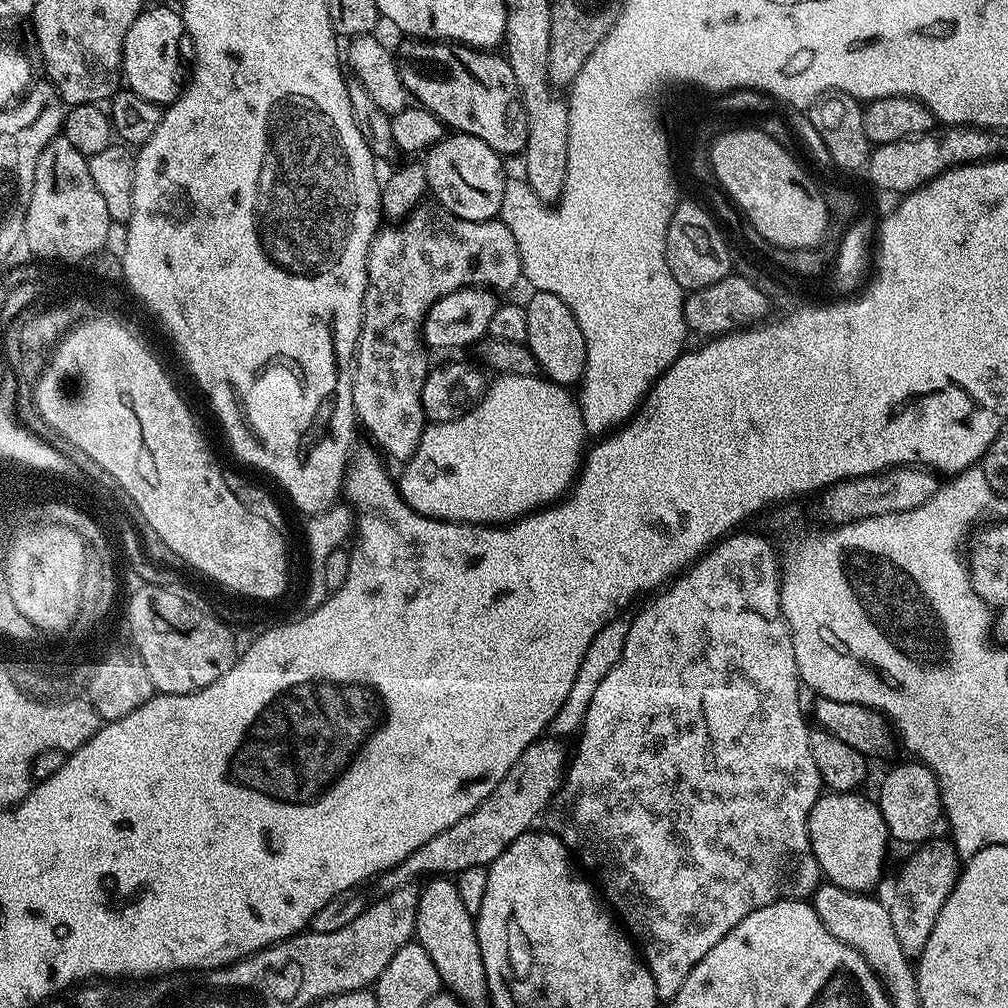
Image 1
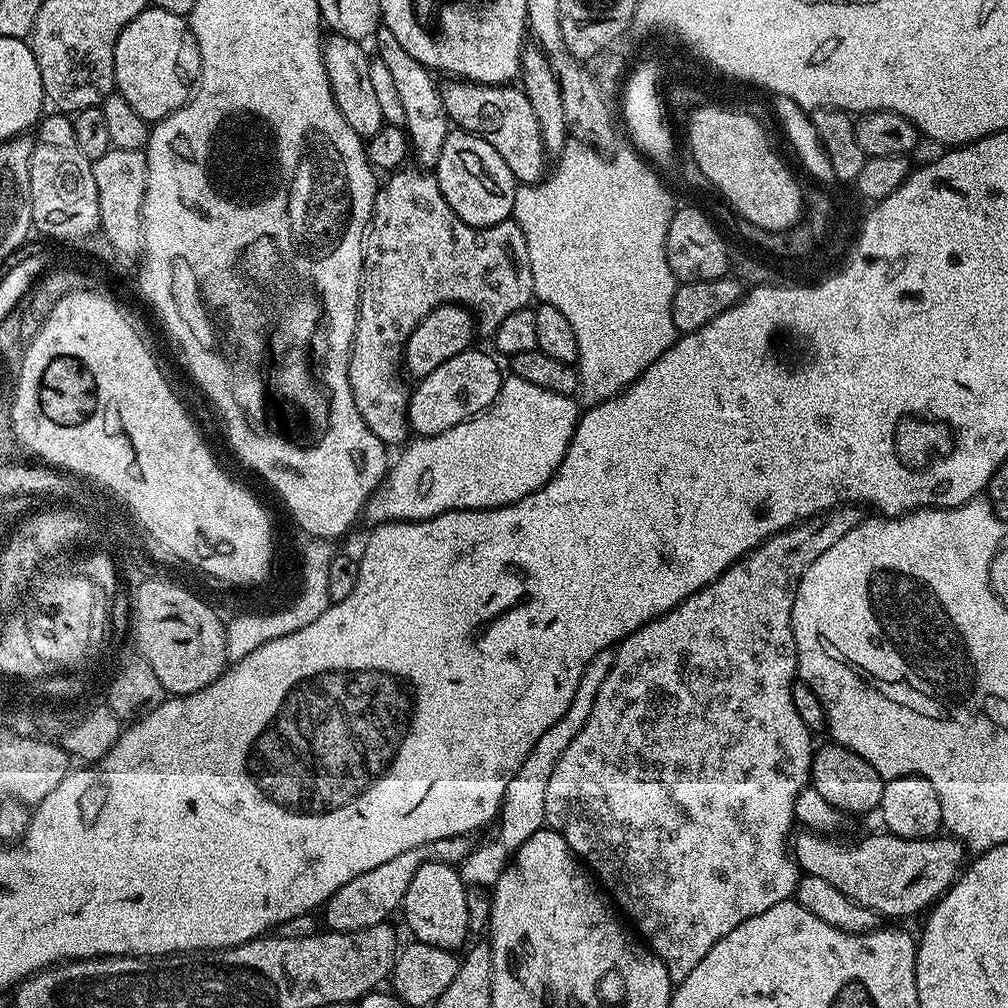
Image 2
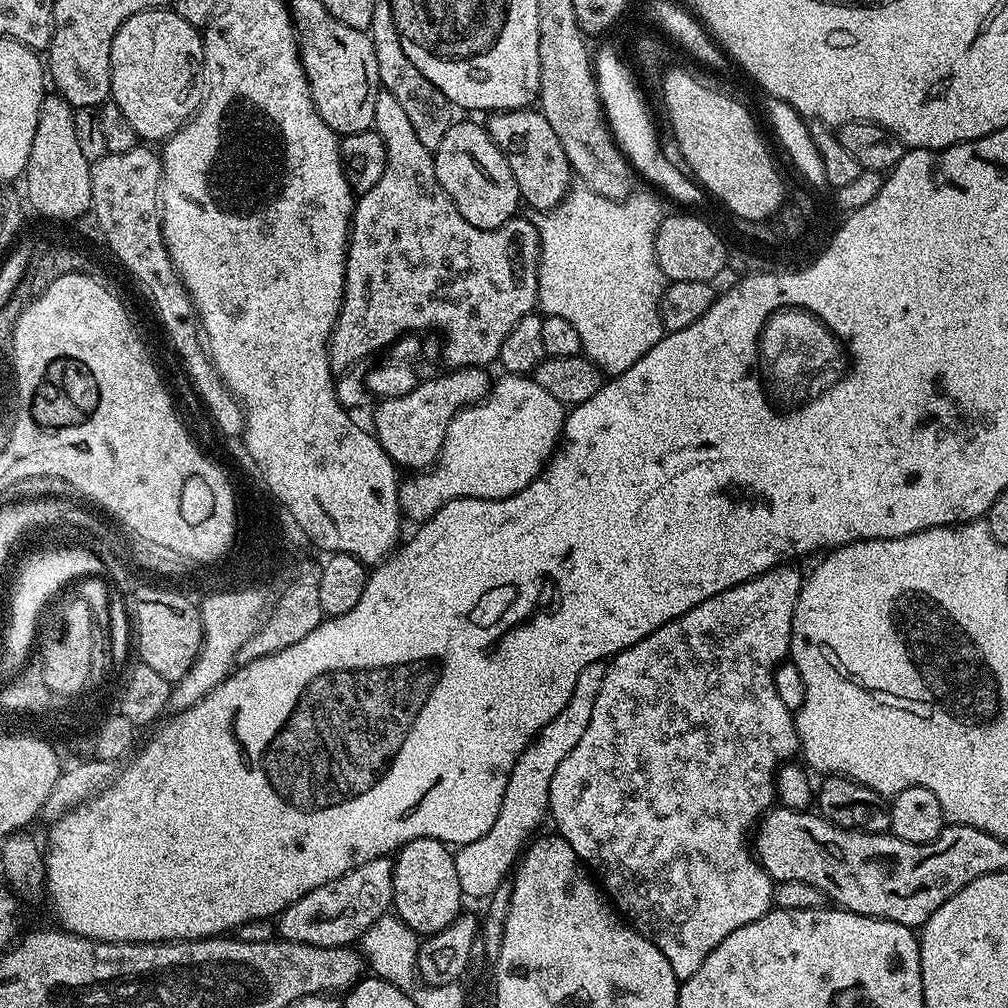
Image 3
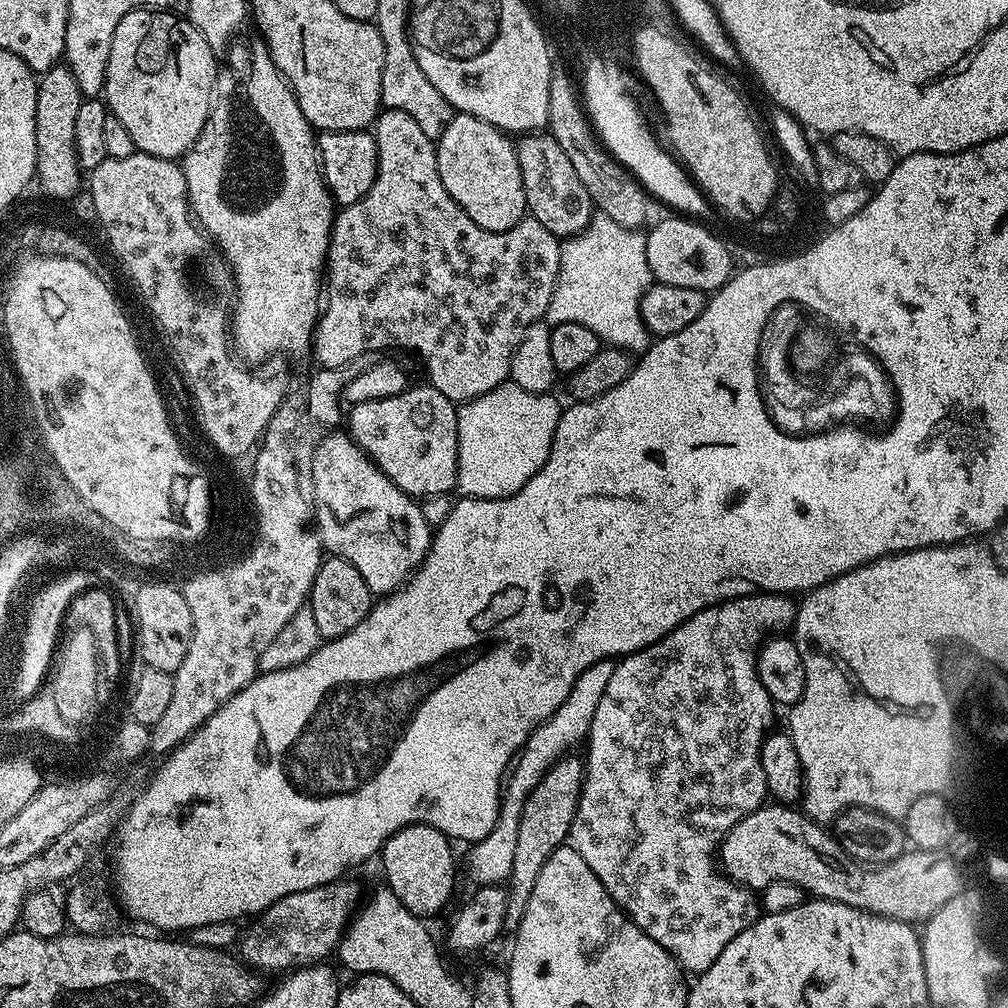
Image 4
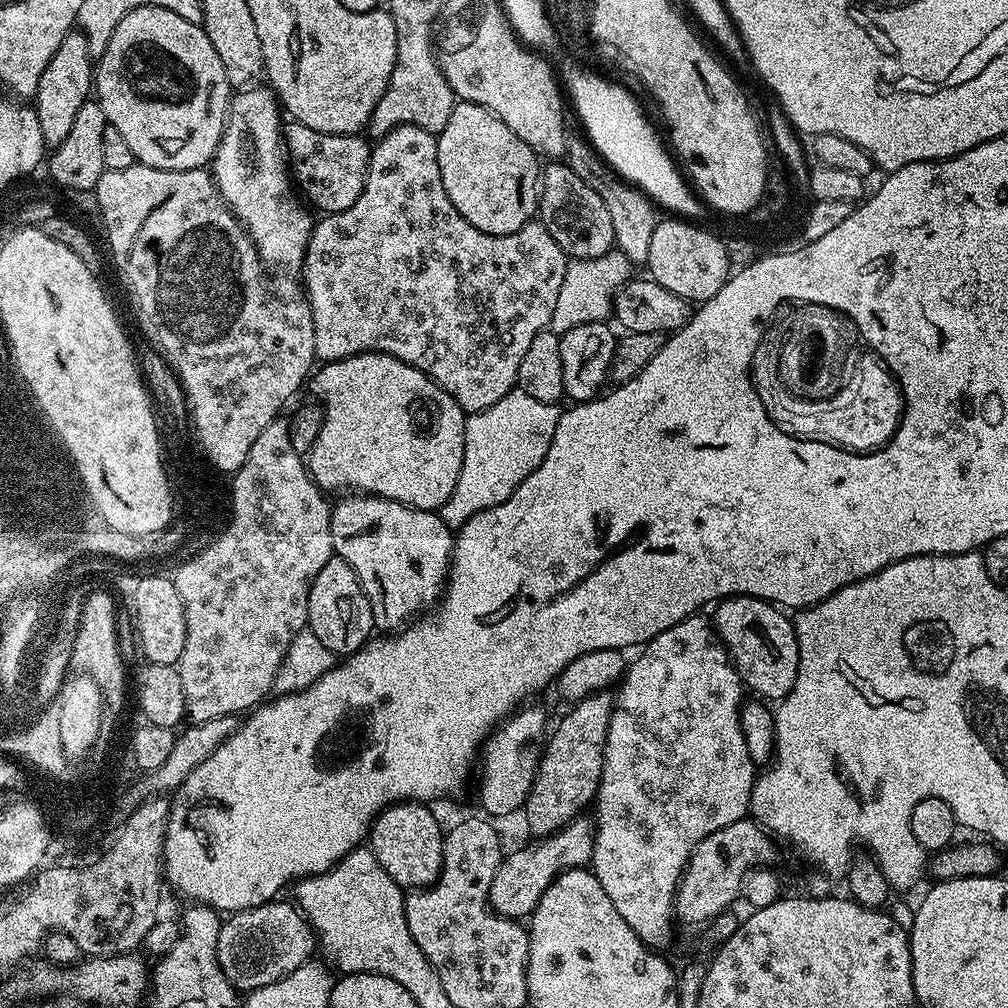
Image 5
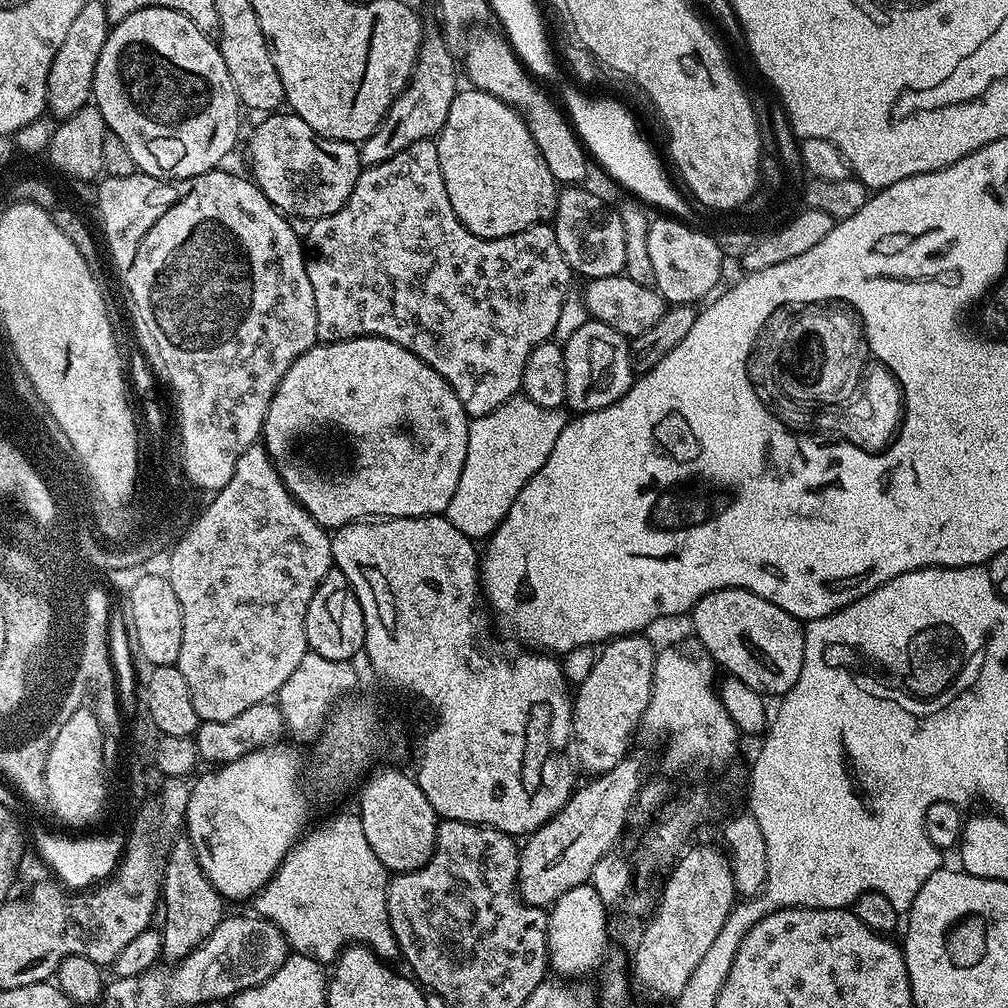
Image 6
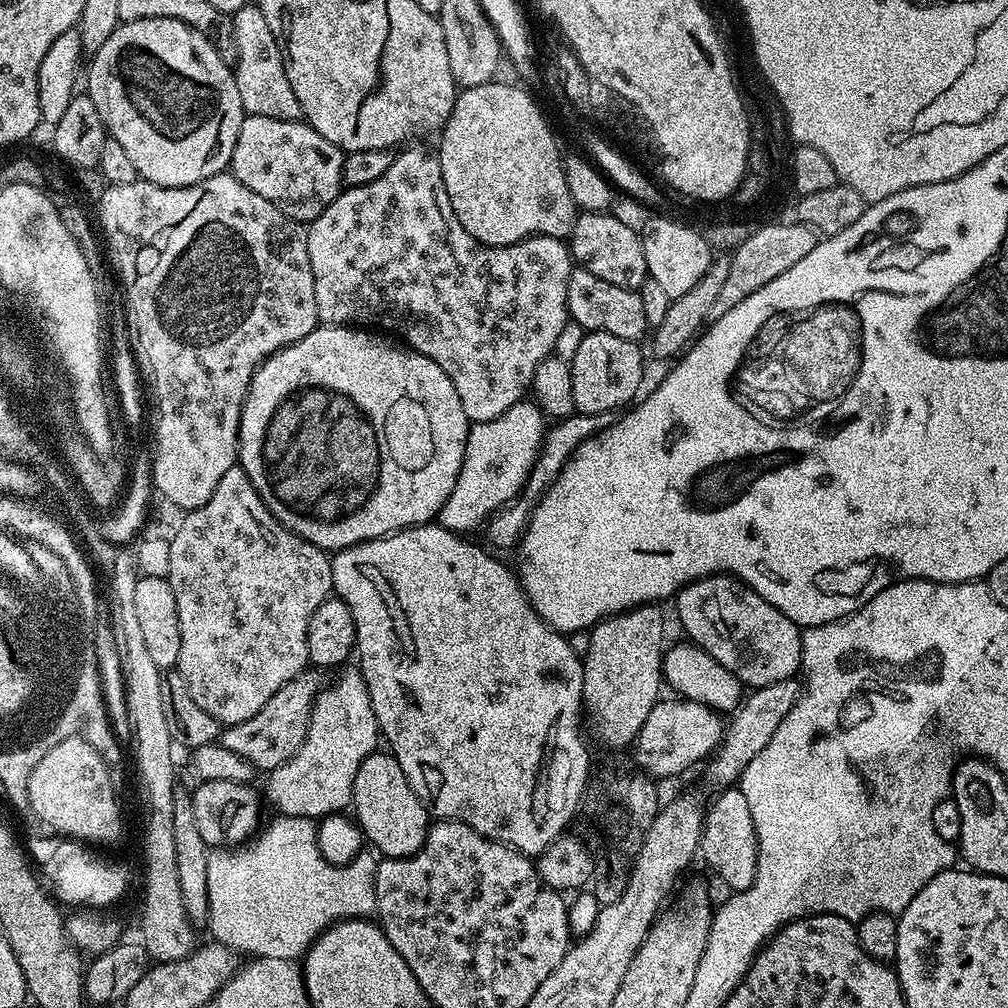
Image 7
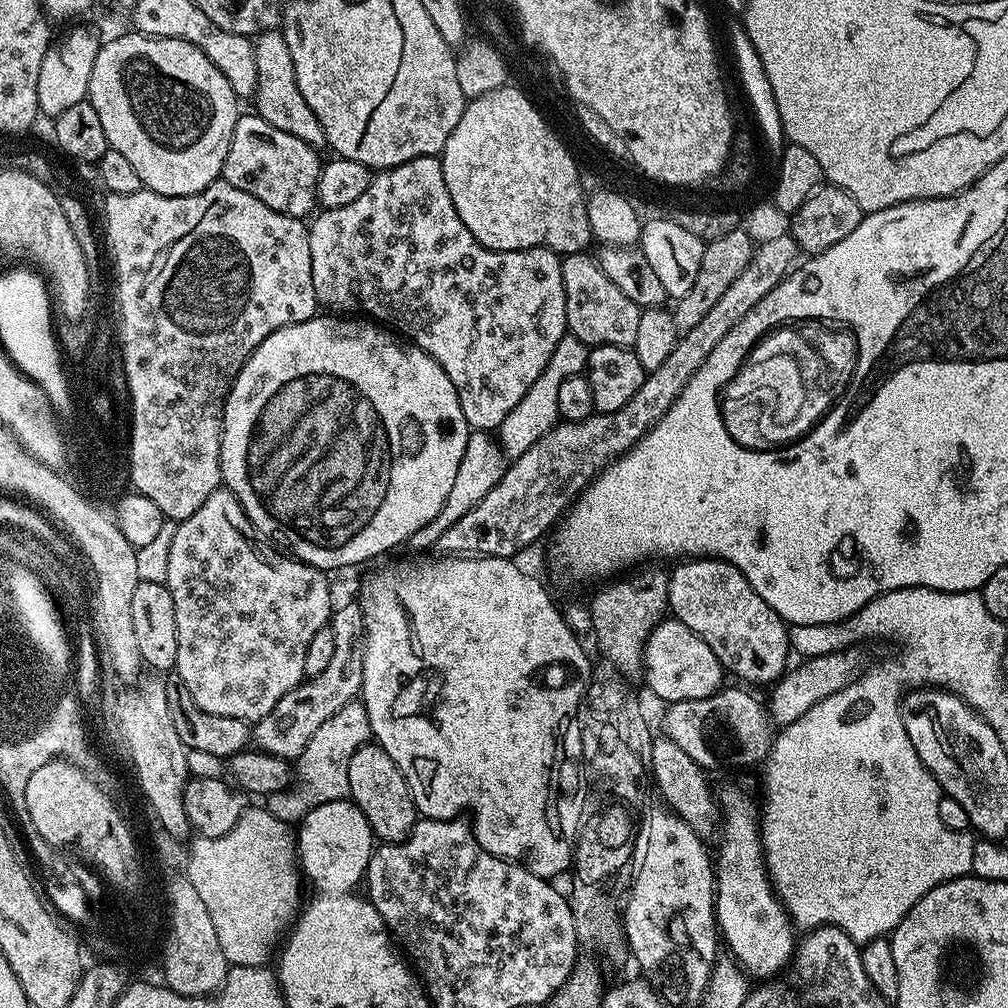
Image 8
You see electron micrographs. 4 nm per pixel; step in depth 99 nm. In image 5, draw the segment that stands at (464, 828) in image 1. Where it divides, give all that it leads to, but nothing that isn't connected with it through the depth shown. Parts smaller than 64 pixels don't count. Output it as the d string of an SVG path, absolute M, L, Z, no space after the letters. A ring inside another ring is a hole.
M277 898L262 906L254 906L241 912L231 913L220 925L216 957L220 963L220 969L224 971L226 978L237 990L251 990L270 986L281 980L286 974L298 970L303 964L307 964L313 959L312 951L315 953L317 948L316 933L312 931L312 926L304 917L303 912L296 907L295 903L288 901L287 904L284 898Z

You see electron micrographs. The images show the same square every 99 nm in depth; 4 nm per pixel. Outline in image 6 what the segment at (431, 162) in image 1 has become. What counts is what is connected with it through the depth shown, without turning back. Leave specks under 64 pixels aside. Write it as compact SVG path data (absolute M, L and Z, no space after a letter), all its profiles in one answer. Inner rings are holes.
M471 86L465 87L465 89L465 92L464 89L457 91L454 102L450 102L450 114L446 114L446 126L442 126L440 135L435 137L436 149L438 150L438 162L442 170L446 194L450 198L450 206L454 206L454 214L458 214L458 218L464 223L466 230L470 230L474 235L481 236L487 240L502 238L510 234L518 234L535 224L551 221L556 215L558 185L554 174L550 174L550 166L546 166L546 158L538 150L538 146L530 134L528 123L525 122L524 117L515 108L511 108L506 102L494 98L494 94L486 94L482 90Z

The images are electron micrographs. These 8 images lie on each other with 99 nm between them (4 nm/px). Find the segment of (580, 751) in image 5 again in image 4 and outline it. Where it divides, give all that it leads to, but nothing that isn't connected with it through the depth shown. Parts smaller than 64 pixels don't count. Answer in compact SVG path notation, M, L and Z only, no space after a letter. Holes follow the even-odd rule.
M565 754L550 766L550 770L534 786L528 800L522 806L522 818L518 822L518 839L514 845L514 864L506 881L508 901L505 917L518 918L526 910L530 890L537 881L538 870L546 858L568 840L576 806L580 801L580 788L584 784L584 761L576 754Z

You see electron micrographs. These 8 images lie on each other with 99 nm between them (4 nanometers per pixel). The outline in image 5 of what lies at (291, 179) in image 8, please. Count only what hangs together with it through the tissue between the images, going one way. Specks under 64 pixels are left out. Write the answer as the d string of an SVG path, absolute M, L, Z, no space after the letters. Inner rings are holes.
M295 122L289 125L289 128L287 125L283 129L284 147L288 150L288 163L295 187L302 193L303 199L313 209L321 208L319 211L324 214L341 212L354 206L368 177L368 163L372 157L369 141L360 134L322 134L318 130L310 130L310 126Z

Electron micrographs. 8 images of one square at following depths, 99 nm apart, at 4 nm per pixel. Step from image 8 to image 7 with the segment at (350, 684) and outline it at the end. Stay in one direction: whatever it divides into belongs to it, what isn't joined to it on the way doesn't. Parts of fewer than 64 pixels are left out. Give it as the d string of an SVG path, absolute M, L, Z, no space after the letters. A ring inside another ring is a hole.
M316 670L299 672L289 684L276 691L274 698L270 698L270 702L266 702L258 714L246 718L244 722L227 725L220 733L219 744L226 746L226 750L233 754L238 754L238 758L246 758L253 769L271 770L282 766L299 750L307 737L312 706L322 684L319 675L321 673Z

